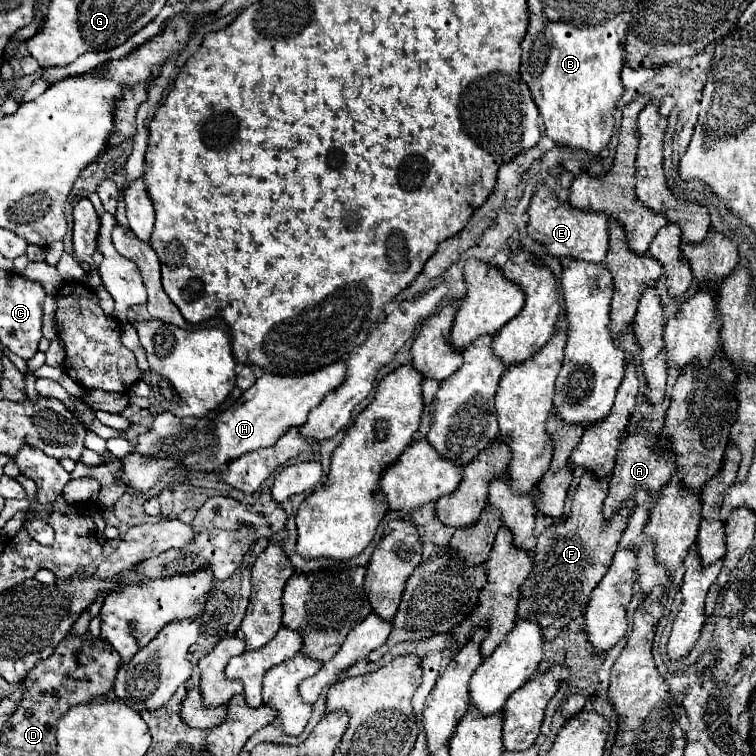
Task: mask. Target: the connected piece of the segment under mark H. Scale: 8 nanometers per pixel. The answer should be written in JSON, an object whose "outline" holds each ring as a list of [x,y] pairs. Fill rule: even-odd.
{"outline":[[[338,360],[330,366],[304,372],[304,374],[270,374],[264,372],[248,392],[244,392],[236,402],[228,404],[216,418],[178,418],[170,412],[156,416],[150,432],[140,434],[136,450],[122,460],[124,474],[122,480],[138,492],[150,490],[156,480],[170,472],[174,474],[176,462],[180,462],[188,472],[204,470],[214,472],[228,464],[232,458],[244,456],[264,446],[272,446],[280,434],[290,426],[302,426],[308,420],[312,408],[316,408],[326,394],[334,392],[346,380],[346,362]]]}

